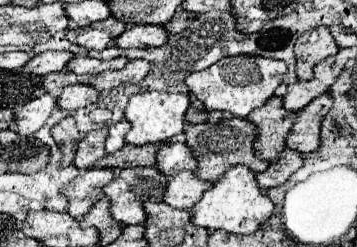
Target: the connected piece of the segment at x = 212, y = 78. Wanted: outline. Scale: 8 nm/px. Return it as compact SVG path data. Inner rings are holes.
M232 56L218 60L202 72L186 76L184 82L188 90L206 106L206 110L222 110L244 118L274 96L274 90L282 84L282 74L286 74L286 70L288 68L282 60L262 56Z

